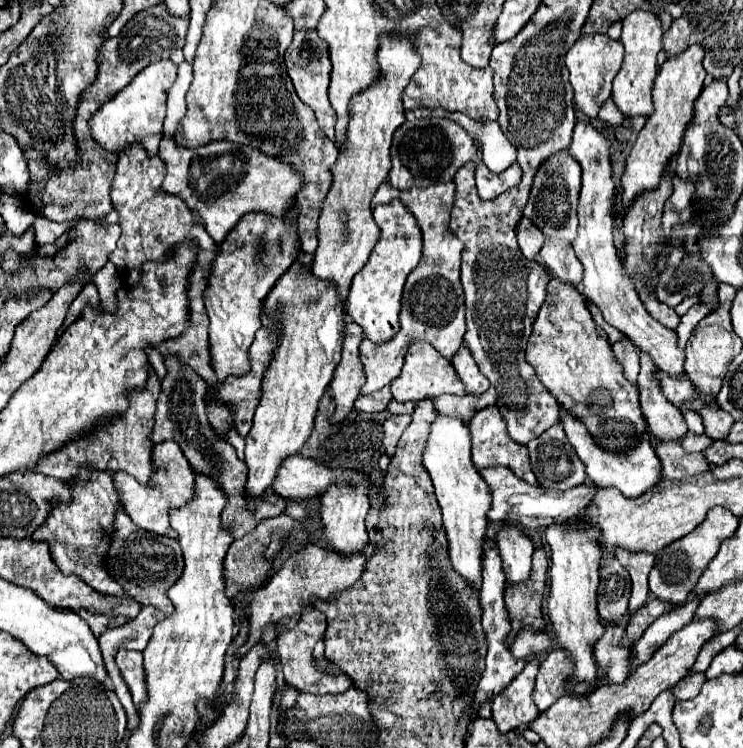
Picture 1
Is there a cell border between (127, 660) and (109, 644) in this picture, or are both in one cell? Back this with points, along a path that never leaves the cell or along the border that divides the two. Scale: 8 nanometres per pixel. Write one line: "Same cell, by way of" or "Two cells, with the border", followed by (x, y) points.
Two cells, with the border (138, 708), (134, 704), (129, 686), (125, 683), (119, 671), (116, 654), (119, 649), (142, 652)

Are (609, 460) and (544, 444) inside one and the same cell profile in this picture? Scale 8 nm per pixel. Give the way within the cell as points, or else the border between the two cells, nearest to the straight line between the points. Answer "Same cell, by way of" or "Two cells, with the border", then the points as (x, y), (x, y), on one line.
Two cells, with the border (560, 423), (563, 426), (567, 441), (569, 441), (570, 446), (573, 446), (579, 459), (583, 462), (589, 481)

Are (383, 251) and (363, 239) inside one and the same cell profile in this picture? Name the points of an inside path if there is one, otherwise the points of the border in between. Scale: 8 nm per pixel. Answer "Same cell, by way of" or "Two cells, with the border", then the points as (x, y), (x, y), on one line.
Two cells, with the border (345, 301), (351, 288), (353, 277), (361, 271), (380, 237), (380, 229), (376, 226), (372, 208)

